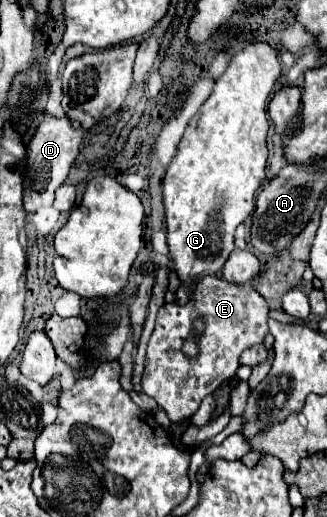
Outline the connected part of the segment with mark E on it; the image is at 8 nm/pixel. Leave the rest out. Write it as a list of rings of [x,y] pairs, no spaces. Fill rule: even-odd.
[[[205,276],[193,294],[193,300],[179,306],[175,302],[159,308],[155,330],[147,346],[147,362],[143,372],[143,392],[157,400],[171,422],[189,418],[207,394],[213,394],[223,382],[231,380],[239,368],[239,354],[263,342],[267,336],[269,306],[267,300],[251,286],[229,284],[217,276]],[[203,320],[205,328],[199,334],[199,354],[189,358],[183,352],[185,338],[193,332],[193,322]]]

